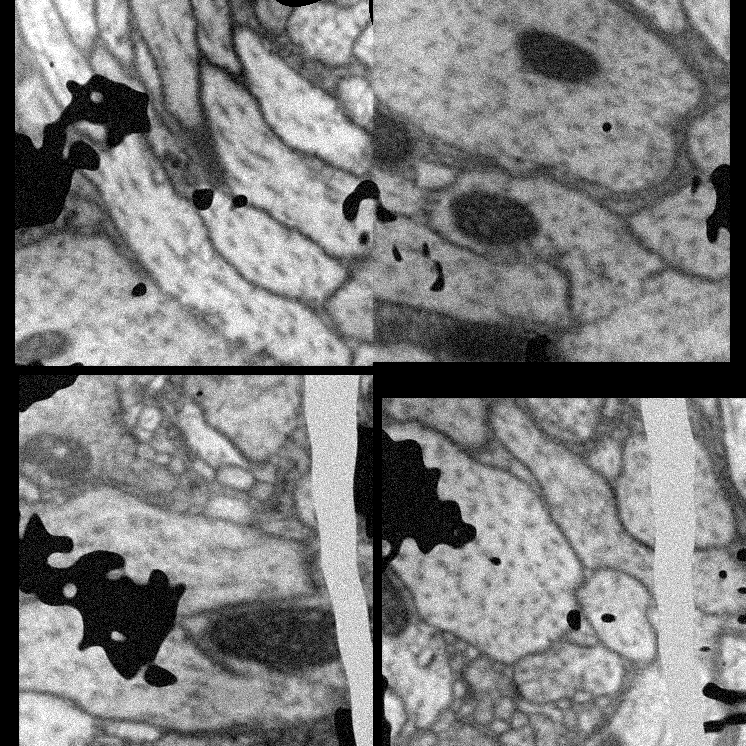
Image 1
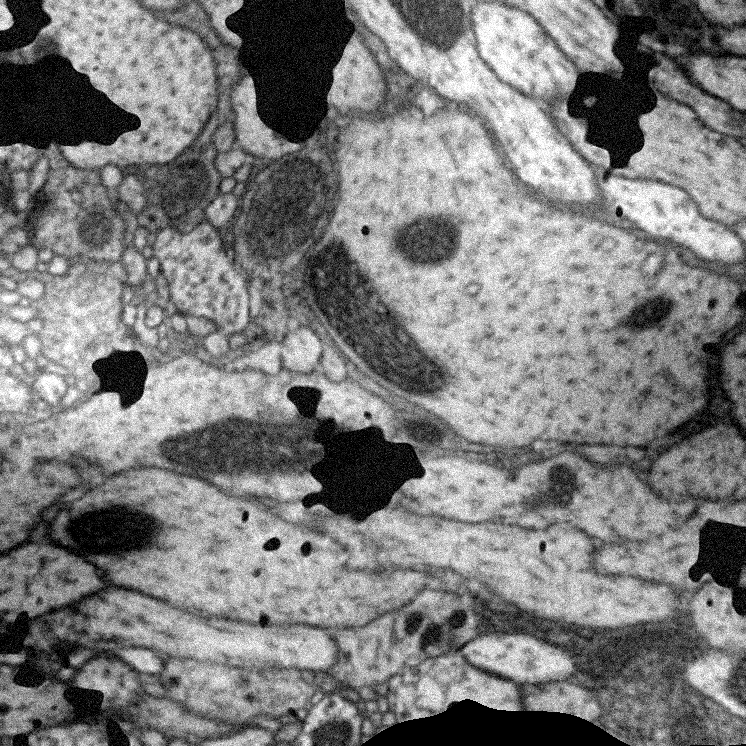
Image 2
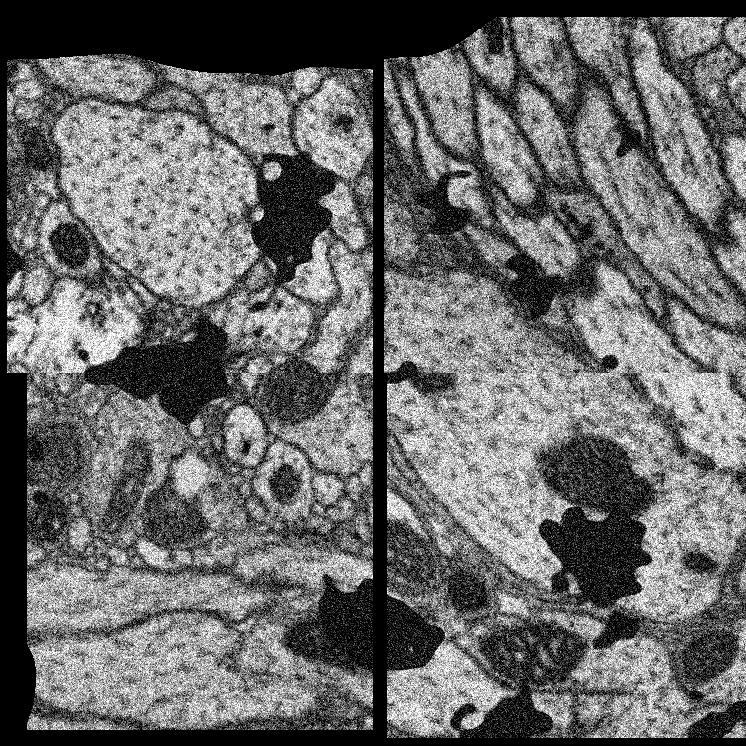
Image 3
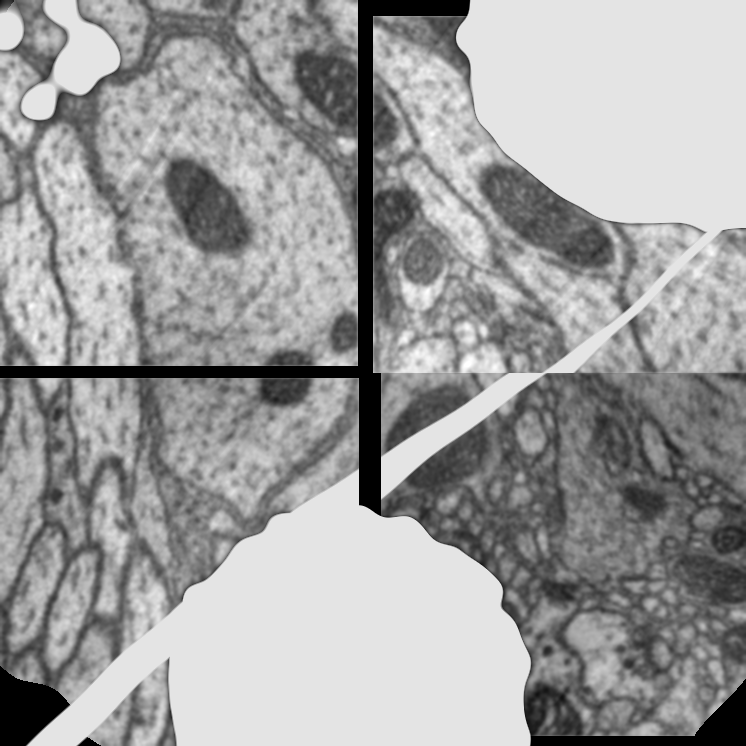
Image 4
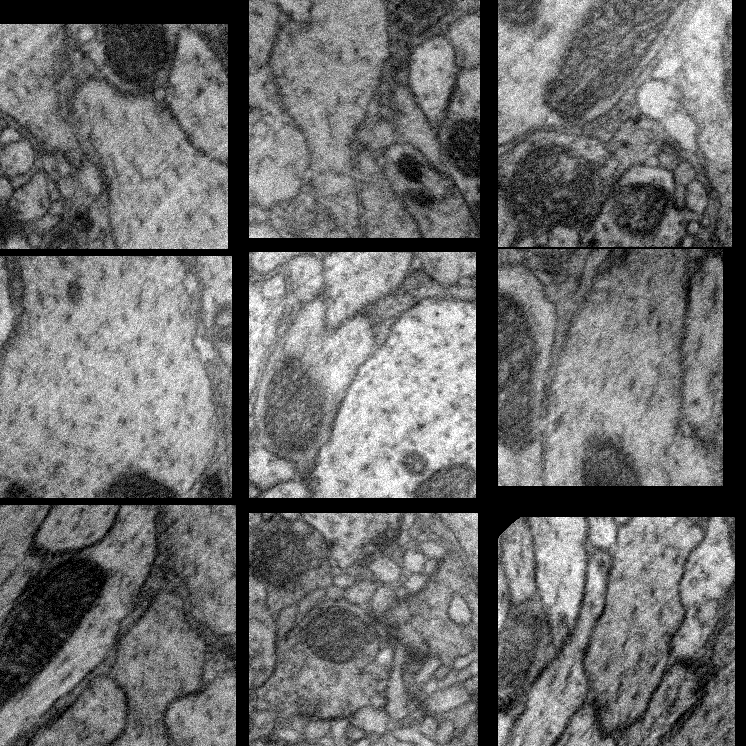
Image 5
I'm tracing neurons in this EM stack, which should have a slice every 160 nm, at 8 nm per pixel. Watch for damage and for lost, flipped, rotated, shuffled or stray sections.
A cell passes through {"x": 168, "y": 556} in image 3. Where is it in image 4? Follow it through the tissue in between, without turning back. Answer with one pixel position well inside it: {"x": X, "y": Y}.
{"x": 657, "y": 452}

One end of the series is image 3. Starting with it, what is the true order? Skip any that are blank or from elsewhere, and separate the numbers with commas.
3, 4, 1, 2, 5

